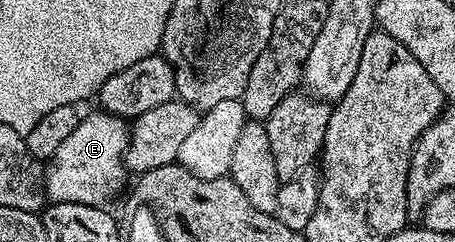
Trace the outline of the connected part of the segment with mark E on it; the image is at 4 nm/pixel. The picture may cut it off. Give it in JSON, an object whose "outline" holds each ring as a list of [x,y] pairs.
{"outline":[[[96,110],[92,116],[84,115],[77,130],[61,142],[57,154],[53,154],[45,168],[45,193],[48,201],[60,204],[106,205],[123,188],[129,177],[125,163],[127,154],[128,121],[121,116],[108,115]]]}

